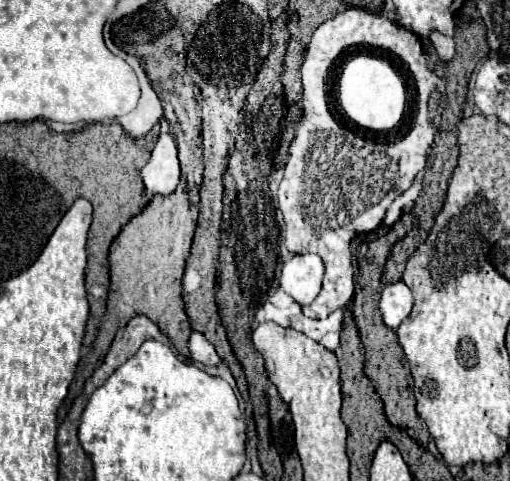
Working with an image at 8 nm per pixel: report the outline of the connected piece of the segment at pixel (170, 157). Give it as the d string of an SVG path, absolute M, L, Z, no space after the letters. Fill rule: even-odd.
M162 133L158 137L152 157L140 169L140 175L150 195L168 195L178 187L180 181L178 150L170 133Z

